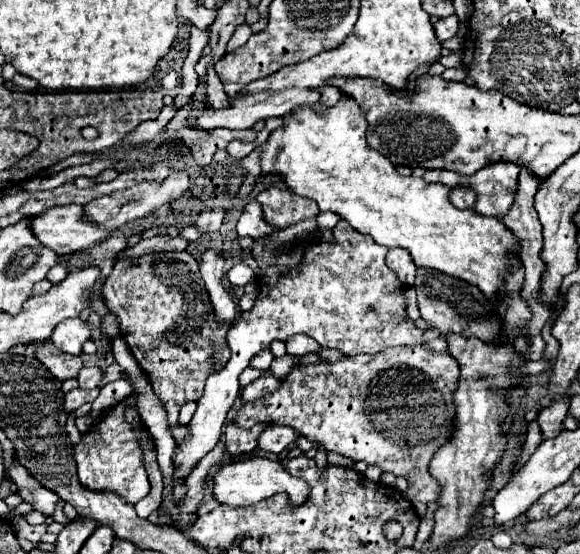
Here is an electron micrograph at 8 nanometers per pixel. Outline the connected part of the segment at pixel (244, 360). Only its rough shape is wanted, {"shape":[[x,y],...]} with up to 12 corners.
{"shape":[[351,229],[271,257],[173,453],[175,503],[219,443],[239,373],[305,333],[345,355],[425,343],[387,249]]}

